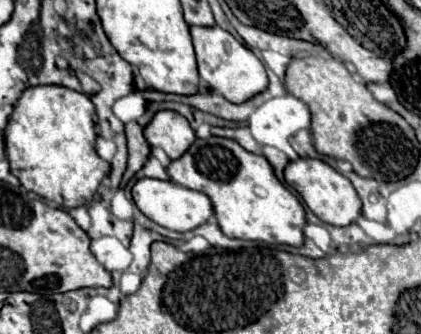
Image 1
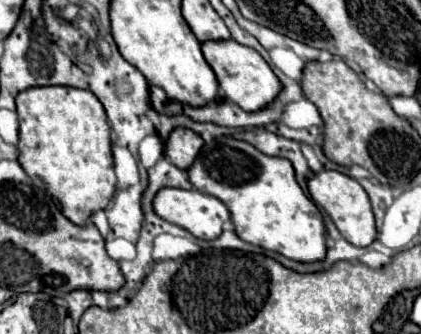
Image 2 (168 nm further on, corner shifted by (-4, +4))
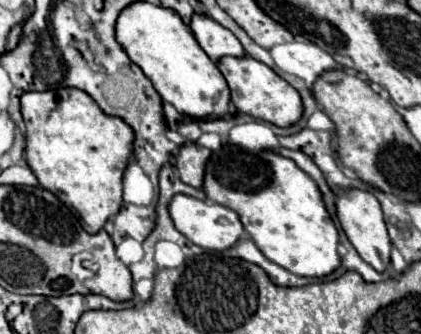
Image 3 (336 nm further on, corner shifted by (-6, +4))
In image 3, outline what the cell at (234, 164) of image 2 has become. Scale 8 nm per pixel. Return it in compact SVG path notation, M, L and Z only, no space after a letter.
M225 146L213 152L203 190L209 200L235 210L257 248L275 264L305 278L325 278L339 268L339 232L325 208L323 194L293 160L277 152L247 152Z

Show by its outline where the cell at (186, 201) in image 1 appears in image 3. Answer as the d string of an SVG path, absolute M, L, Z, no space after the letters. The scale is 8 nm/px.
M177 194L169 204L169 214L175 222L175 228L185 238L189 238L195 246L201 246L205 250L219 250L219 252L227 250L227 248L235 246L245 232L239 216L231 208L225 208L225 206L221 206L217 202L209 202L209 200L197 200L191 196Z

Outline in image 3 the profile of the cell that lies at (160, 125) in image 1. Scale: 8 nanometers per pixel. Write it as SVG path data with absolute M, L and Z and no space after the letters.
M185 144L179 148L175 156L175 168L179 172L179 178L195 188L203 188L203 174L207 158L211 156L211 150L201 148L197 144Z

